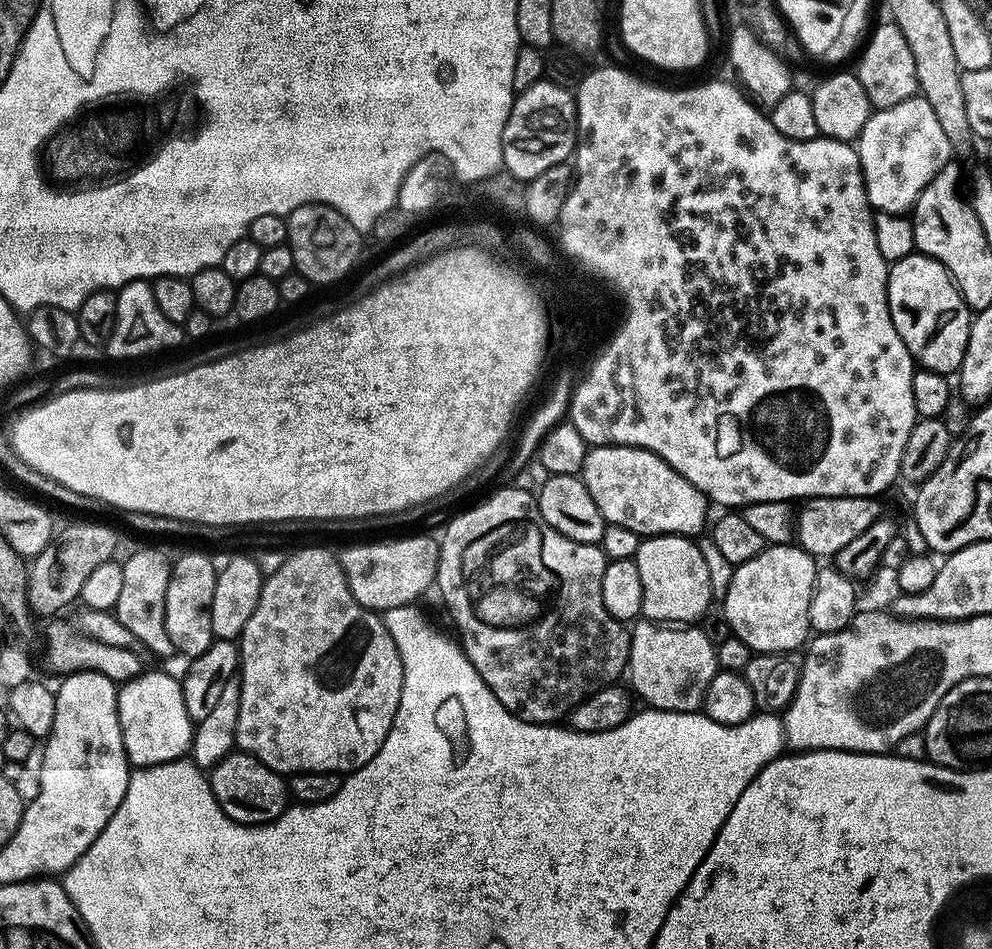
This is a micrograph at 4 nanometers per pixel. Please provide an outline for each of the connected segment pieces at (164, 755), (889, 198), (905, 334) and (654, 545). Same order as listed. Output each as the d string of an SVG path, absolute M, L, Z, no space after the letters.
M141 671L139 676L119 685L116 694L116 709L120 712L120 726L124 729L124 749L129 765L133 769L149 768L155 764L165 764L179 760L192 747L194 722L186 710L184 689L181 681L168 672Z
M920 94L911 96L906 102L898 102L898 106L873 111L858 137L858 151L860 170L864 174L864 189L873 209L876 212L901 214L915 209L916 200L922 194L922 190L926 190L929 182L950 163L954 155L954 149L950 140L946 138L933 107Z
M923 254L895 261L888 269L888 305L894 330L920 368L946 377L959 373L974 313L938 261Z
M649 536L641 539L634 557L642 578L642 616L673 626L692 626L714 604L710 574L696 540L687 536Z

